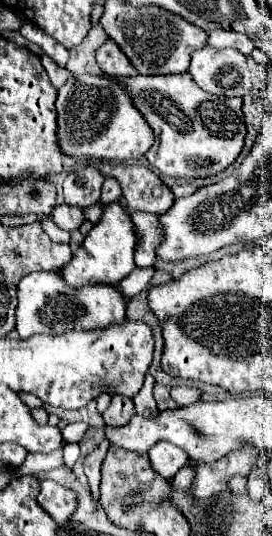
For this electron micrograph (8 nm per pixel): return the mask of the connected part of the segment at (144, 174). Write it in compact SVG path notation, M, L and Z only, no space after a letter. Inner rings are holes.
M103 162L93 164L105 176L115 176L119 180L131 212L151 212L161 216L175 204L173 192L159 180L155 172L145 166L109 166Z

